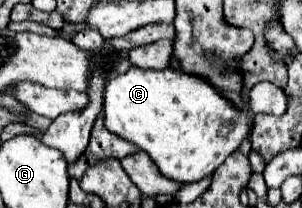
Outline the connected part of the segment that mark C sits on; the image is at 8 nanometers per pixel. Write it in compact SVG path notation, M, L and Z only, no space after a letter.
M133 66L119 78L111 78L105 86L103 110L109 132L147 152L163 176L181 184L211 176L227 156L239 150L253 126L251 110L239 110L205 78L175 68L143 70Z

